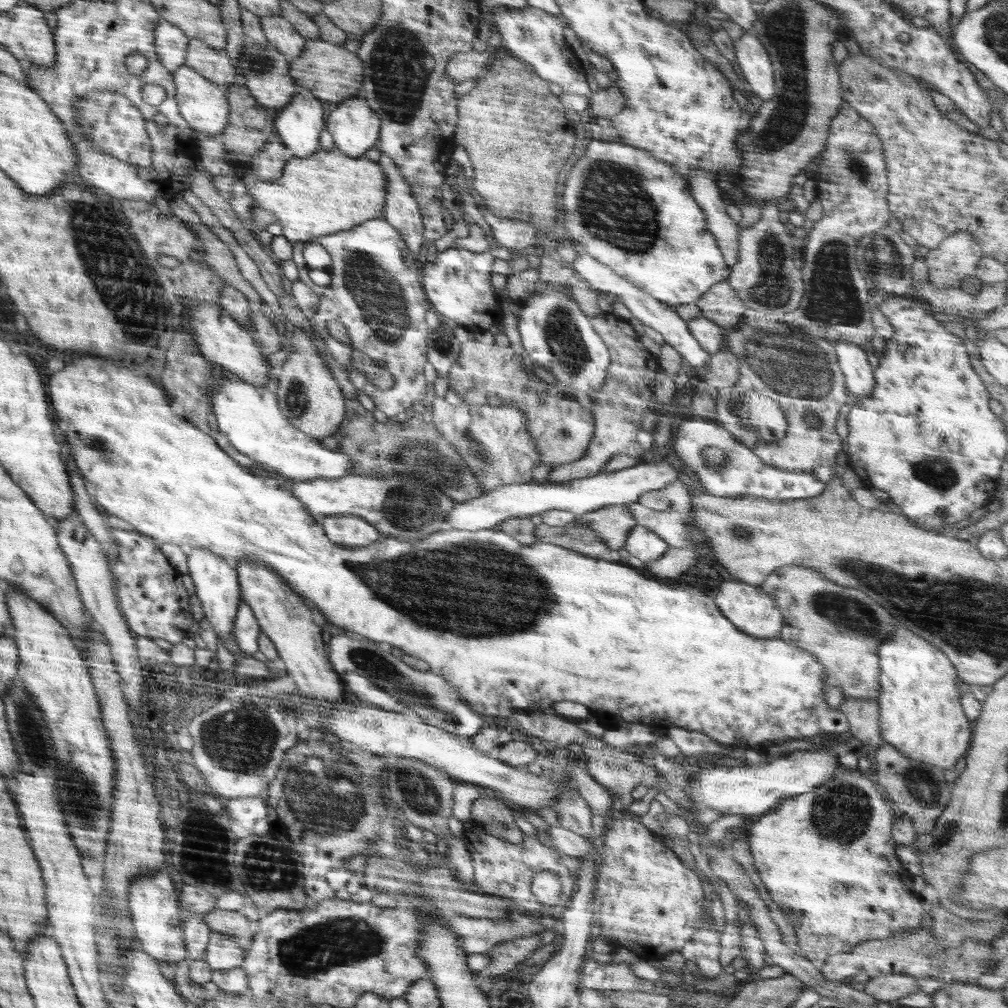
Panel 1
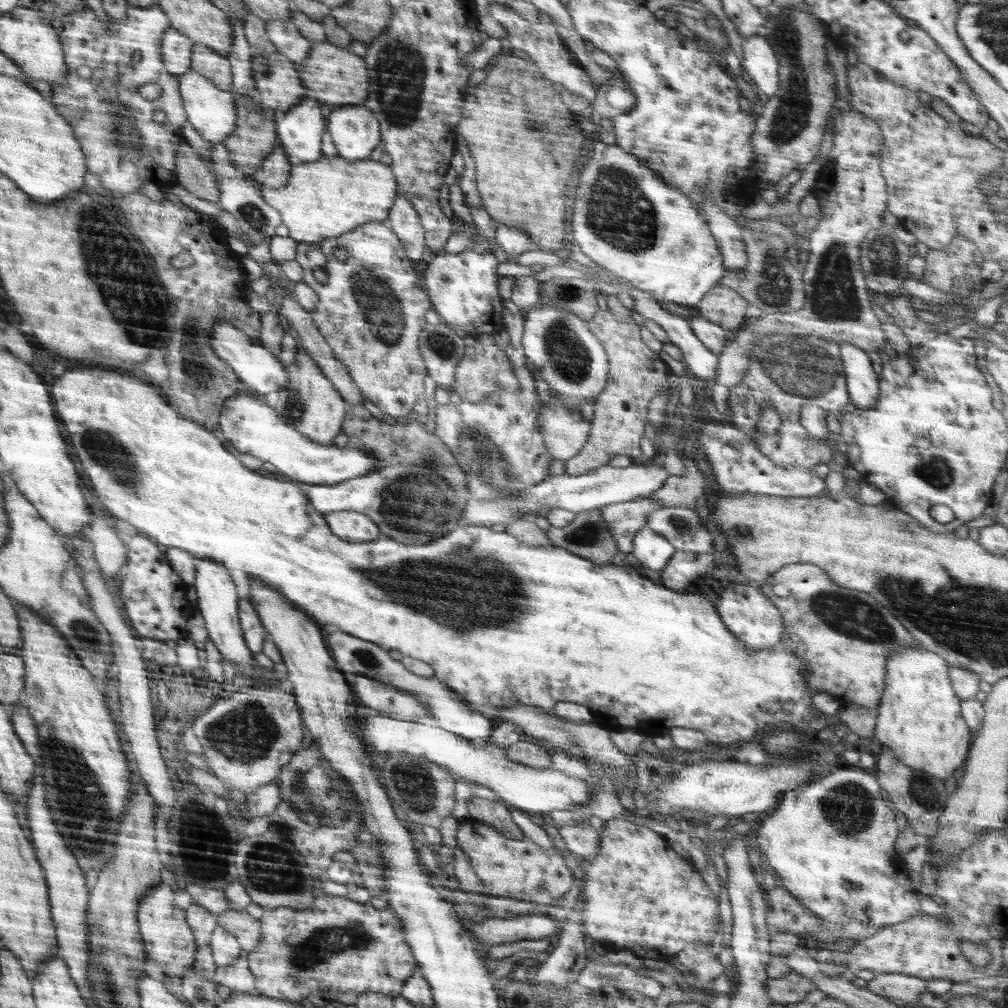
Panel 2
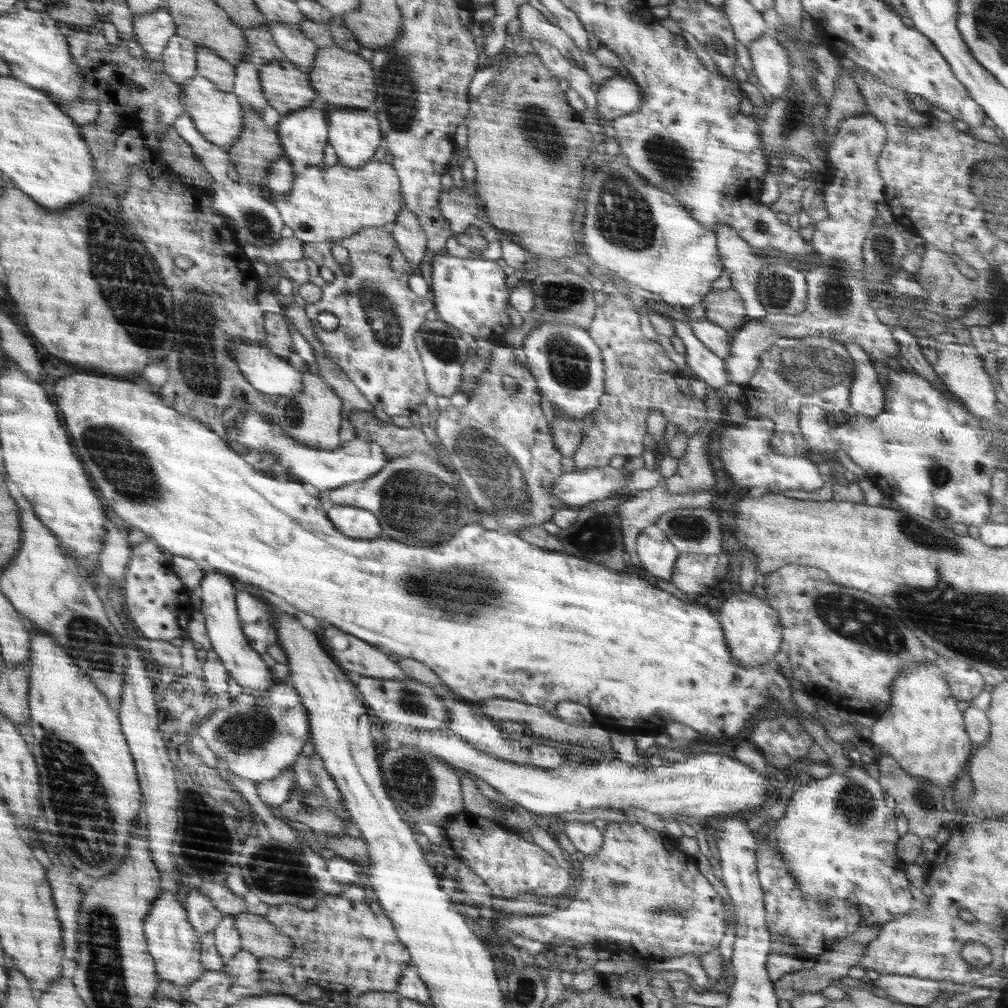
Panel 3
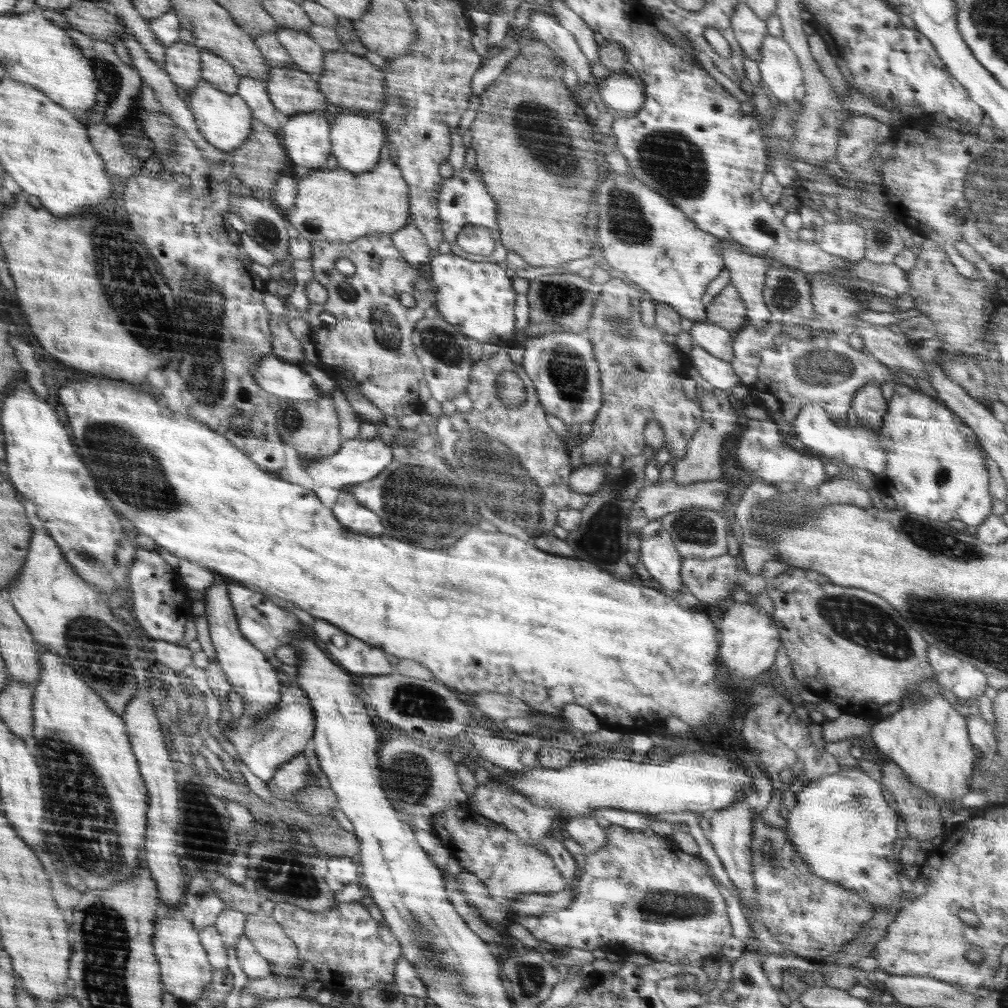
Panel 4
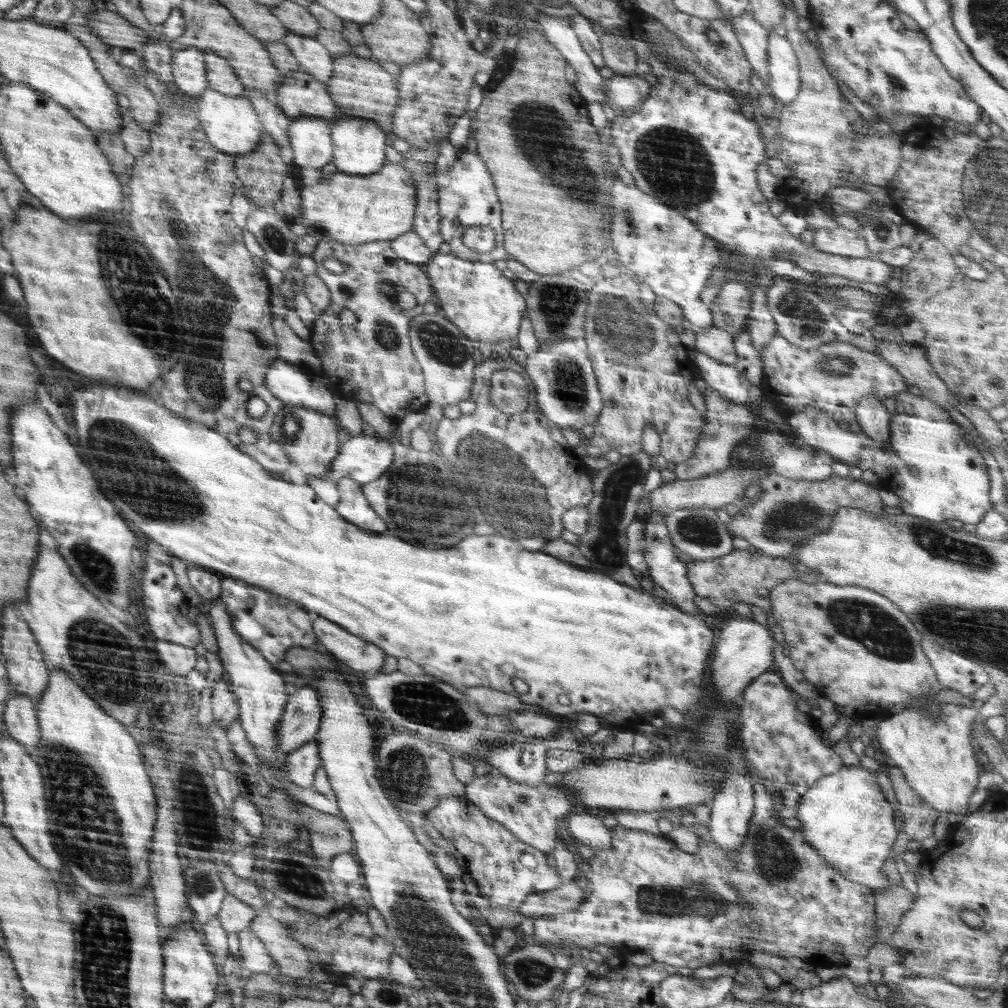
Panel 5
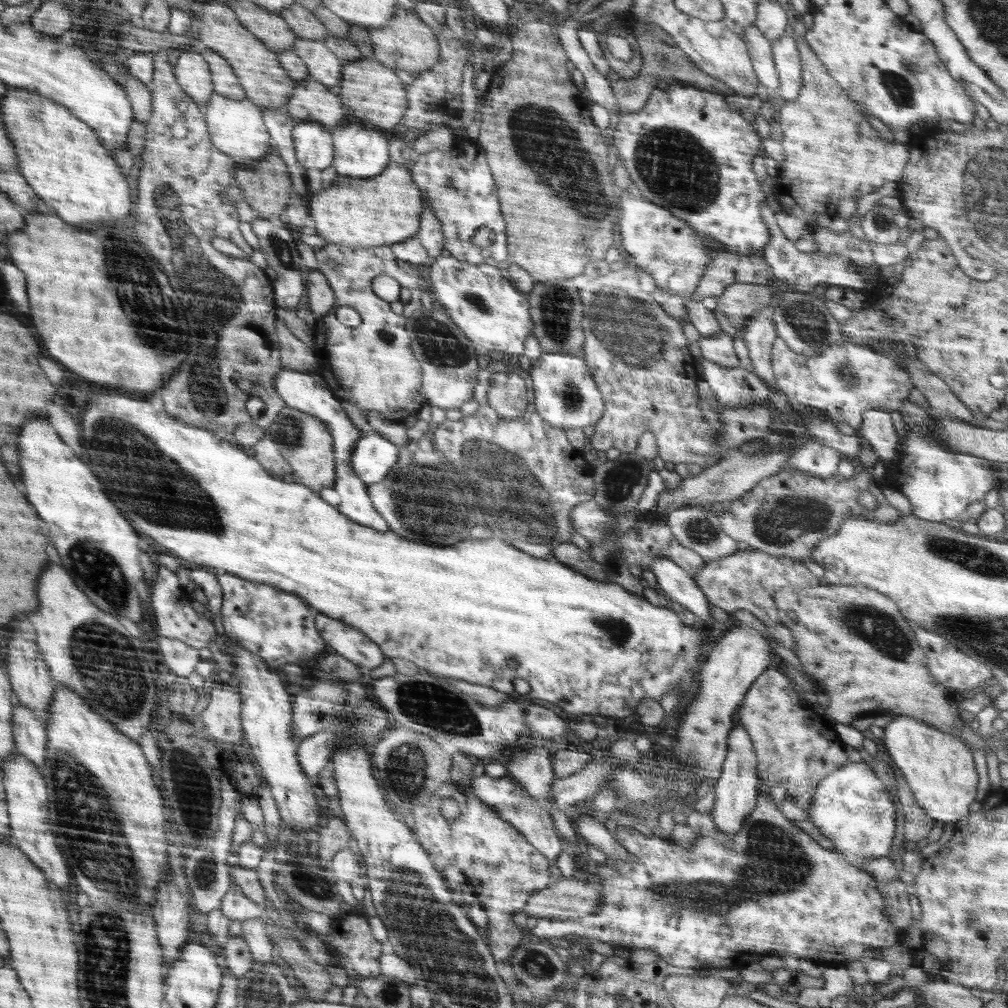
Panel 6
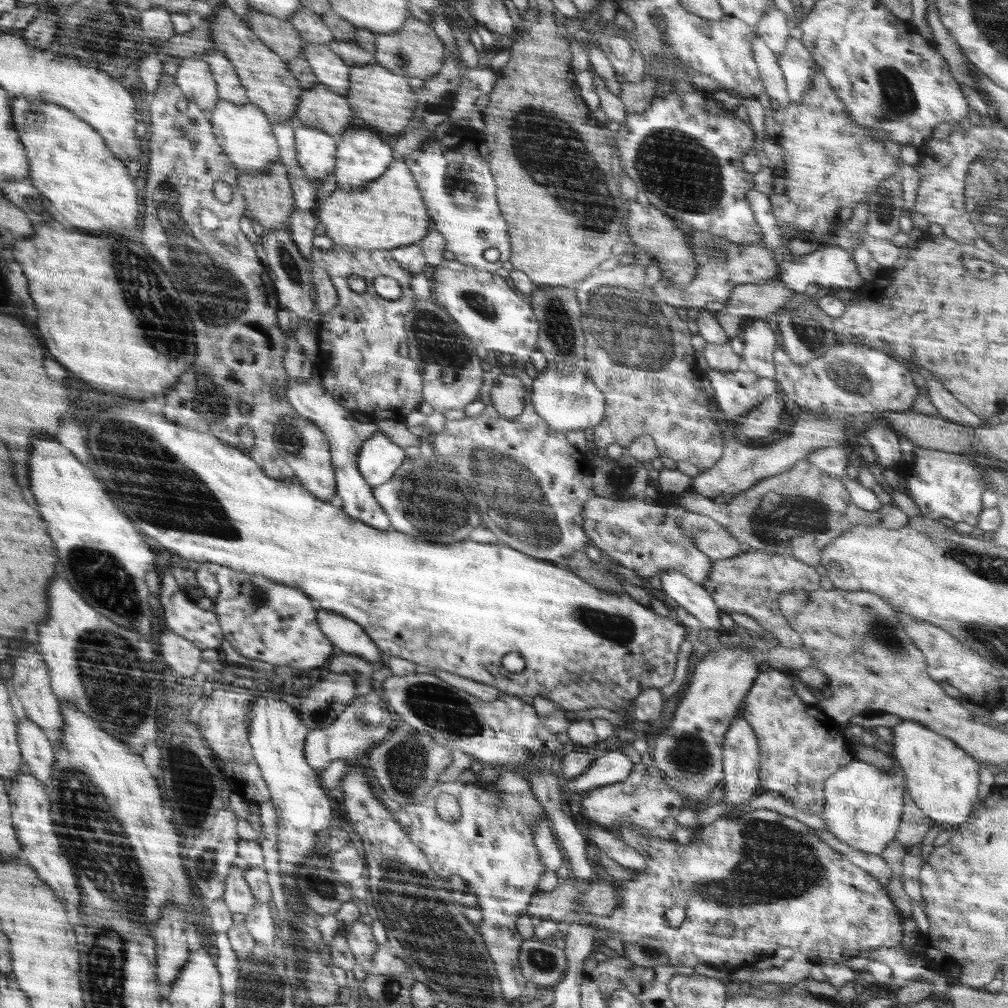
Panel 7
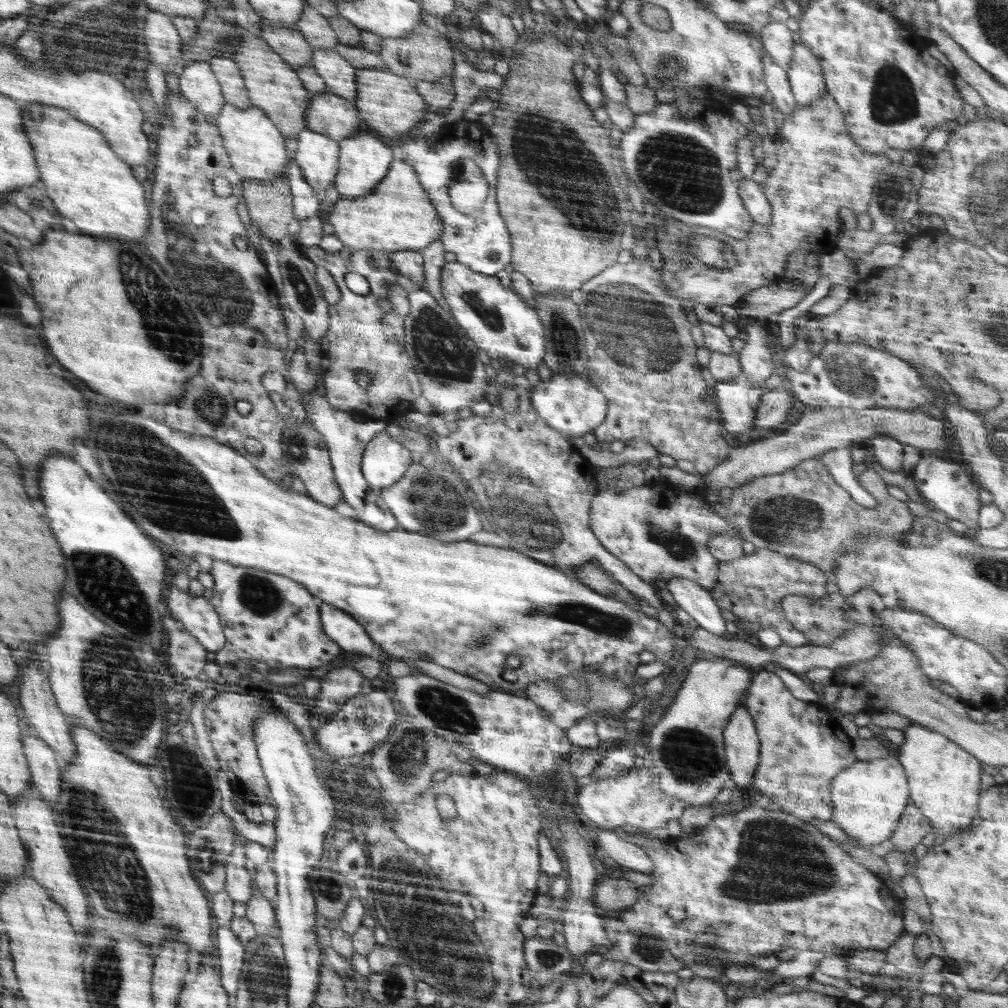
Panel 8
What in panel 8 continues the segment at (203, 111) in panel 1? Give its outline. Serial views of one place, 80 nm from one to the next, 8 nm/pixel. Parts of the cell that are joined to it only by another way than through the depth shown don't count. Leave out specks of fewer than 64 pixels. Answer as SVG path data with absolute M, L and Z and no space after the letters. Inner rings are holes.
M226 103L222 112L211 121L220 129L224 147L229 153L233 168L241 173L243 180L273 182L274 179L287 178L286 172L288 172L290 162L294 160L294 153L287 151L283 133L261 108L252 106L239 109Z

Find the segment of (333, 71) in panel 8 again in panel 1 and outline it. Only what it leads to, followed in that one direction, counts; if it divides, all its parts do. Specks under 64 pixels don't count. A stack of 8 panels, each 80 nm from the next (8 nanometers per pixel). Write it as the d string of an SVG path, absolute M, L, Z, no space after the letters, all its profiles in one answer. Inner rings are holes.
M280 15L259 17L262 30L270 46L286 54L288 58L296 58L305 50L306 38L298 33L284 17Z

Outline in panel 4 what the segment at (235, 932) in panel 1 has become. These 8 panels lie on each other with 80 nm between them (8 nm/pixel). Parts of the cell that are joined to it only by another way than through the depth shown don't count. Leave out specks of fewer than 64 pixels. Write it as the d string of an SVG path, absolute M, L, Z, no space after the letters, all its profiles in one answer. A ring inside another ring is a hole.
M260 910L246 916L243 935L252 942L258 955L274 965L275 974L295 976L301 970L298 948L270 915Z

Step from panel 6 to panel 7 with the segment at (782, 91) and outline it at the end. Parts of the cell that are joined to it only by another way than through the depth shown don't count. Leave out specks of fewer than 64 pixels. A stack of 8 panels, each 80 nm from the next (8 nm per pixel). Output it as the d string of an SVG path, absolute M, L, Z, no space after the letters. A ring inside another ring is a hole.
M788 37L785 49L777 56L777 62L782 70L782 77L786 83L786 90L792 102L801 101L802 95L810 90L811 77L816 74L816 62L812 59L812 55L803 46L800 39Z

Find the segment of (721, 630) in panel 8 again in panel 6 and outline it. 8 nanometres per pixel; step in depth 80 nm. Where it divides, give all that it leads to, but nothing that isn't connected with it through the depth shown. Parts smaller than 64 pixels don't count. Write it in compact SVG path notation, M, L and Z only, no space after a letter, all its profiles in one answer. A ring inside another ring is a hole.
M664 556L654 557L650 569L657 584L668 596L693 612L703 624L710 626L710 622L706 622L711 616L709 600L687 570Z

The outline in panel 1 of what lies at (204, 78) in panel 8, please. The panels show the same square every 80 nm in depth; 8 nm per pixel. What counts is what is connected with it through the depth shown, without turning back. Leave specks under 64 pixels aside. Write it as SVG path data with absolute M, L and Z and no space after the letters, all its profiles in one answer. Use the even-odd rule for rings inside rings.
M158 20L158 56L160 62L170 72L185 65L188 54L189 37L174 23Z

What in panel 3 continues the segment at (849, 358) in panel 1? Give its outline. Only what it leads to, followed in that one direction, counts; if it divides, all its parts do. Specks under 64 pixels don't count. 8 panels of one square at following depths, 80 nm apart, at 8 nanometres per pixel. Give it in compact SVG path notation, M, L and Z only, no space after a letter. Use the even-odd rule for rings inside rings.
M846 343L845 349L855 364L854 378L849 390L849 406L856 414L874 418L884 410L884 393L878 382L877 372L872 366L870 356L859 344Z

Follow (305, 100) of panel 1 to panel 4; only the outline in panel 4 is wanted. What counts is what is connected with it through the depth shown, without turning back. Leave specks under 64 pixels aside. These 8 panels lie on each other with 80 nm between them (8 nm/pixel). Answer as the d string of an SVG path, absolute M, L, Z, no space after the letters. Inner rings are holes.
M298 113L281 128L296 179L306 178L311 169L325 168L331 154L329 120L324 113Z

